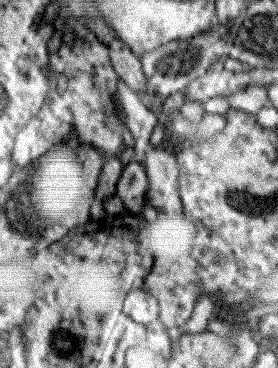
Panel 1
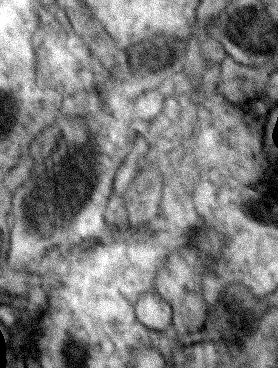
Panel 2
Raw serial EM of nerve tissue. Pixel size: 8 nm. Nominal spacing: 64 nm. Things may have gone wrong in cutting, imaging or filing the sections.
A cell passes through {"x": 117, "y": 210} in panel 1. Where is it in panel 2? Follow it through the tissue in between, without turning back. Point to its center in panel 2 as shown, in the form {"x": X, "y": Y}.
{"x": 116, "y": 212}

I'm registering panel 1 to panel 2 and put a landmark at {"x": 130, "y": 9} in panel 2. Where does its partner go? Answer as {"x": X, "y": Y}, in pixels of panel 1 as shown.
{"x": 144, "y": 17}

